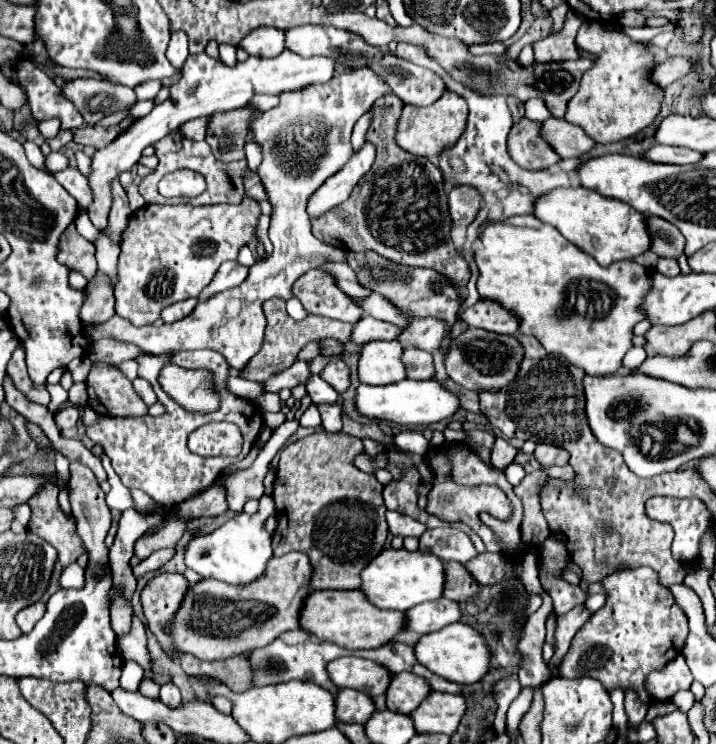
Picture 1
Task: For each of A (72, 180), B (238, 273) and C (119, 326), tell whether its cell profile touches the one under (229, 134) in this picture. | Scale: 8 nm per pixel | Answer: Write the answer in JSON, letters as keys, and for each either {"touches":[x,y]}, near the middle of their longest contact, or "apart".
{"A":"apart","B":"apart","C":{"touches":[252,121]}}

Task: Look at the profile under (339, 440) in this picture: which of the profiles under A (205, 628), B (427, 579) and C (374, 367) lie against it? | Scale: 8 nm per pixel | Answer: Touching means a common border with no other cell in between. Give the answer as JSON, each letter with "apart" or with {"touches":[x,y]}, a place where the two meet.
{"A":{"touches":[309,561]},"B":{"touches":[366,565]},"C":"apart"}

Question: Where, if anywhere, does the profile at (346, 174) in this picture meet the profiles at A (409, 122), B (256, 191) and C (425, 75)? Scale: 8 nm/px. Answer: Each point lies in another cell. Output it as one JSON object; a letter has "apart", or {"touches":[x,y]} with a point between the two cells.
{"A":"apart","B":"apart","C":"apart"}

